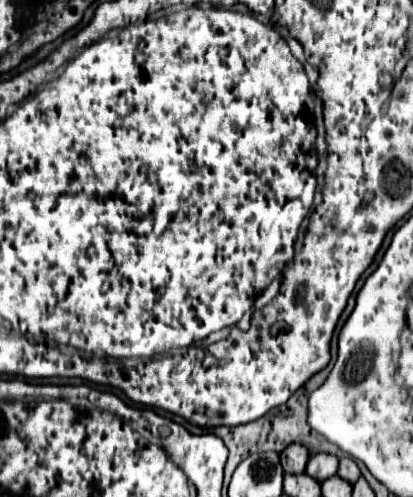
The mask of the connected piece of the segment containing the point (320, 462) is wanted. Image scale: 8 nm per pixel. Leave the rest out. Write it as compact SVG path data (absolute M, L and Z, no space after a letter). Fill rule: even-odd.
M317 453L309 459L305 473L317 481L325 481L333 475L337 475L339 469L339 459L333 455L325 455L325 453Z

